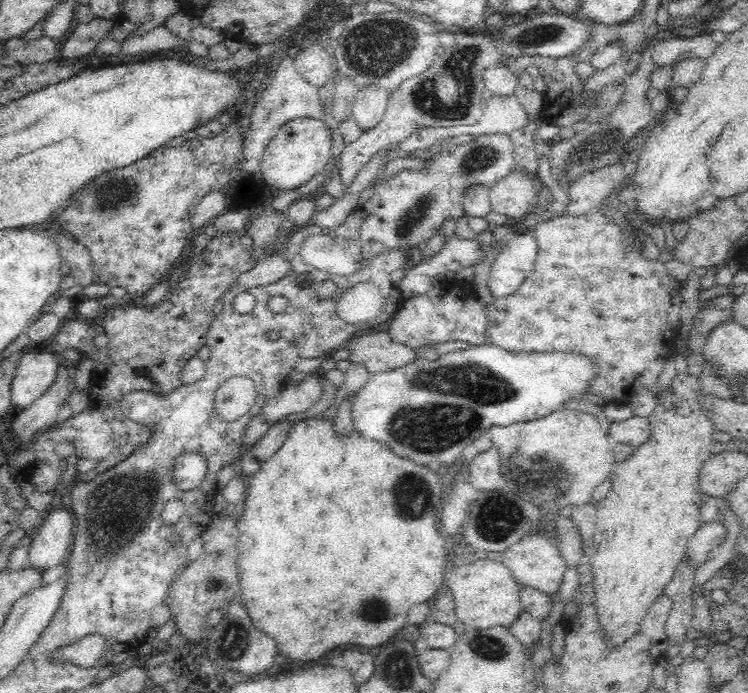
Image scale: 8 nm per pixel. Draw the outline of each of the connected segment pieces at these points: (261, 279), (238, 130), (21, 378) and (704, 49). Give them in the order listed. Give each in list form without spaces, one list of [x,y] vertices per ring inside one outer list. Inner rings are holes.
[[[274,254],[262,259],[252,270],[240,274],[238,280],[236,280],[236,286],[243,290],[264,286],[276,282],[277,279],[284,278],[284,274],[288,272],[292,272],[290,263],[286,259],[282,259],[280,255]]]
[[[233,119],[223,131],[214,137],[197,137],[184,141],[180,146],[164,146],[152,154],[132,162],[124,168],[95,176],[80,192],[74,192],[68,206],[58,211],[57,222],[70,238],[85,246],[90,253],[94,283],[108,288],[121,286],[128,296],[138,300],[146,291],[154,288],[160,279],[180,260],[188,236],[192,232],[191,218],[196,205],[212,190],[226,190],[230,180],[230,168],[238,167],[242,160],[245,128]]]
[[[54,352],[23,353],[11,384],[11,404],[14,412],[30,406],[56,380],[58,361]]]
[[[708,33],[685,39],[668,35],[666,39],[656,42],[653,46],[652,60],[657,67],[670,65],[684,58],[705,60],[716,50],[717,45]]]

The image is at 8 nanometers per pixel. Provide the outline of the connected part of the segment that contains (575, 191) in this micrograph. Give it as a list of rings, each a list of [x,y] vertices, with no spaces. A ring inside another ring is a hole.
[[[618,162],[576,178],[567,188],[569,204],[560,209],[566,215],[580,216],[601,206],[604,198],[608,198],[616,188],[621,188],[627,182],[624,170],[624,165]]]

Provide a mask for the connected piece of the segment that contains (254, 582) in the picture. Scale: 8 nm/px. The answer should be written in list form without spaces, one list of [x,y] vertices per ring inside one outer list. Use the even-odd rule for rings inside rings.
[[[309,417],[297,422],[288,439],[274,454],[274,457],[271,457],[254,475],[246,477],[246,482],[249,486],[248,493],[244,500],[244,509],[239,516],[238,524],[236,524],[239,530],[237,568],[242,594],[242,596],[239,595],[239,600],[242,600],[248,616],[252,618],[254,628],[272,636],[280,654],[284,654],[292,660],[312,662],[336,648],[348,648],[348,646],[376,648],[376,646],[388,642],[392,636],[396,636],[408,624],[408,612],[414,604],[422,604],[422,602],[434,598],[436,592],[444,586],[443,579],[448,566],[450,566],[450,561],[446,556],[445,535],[438,528],[437,521],[438,508],[445,500],[446,494],[442,492],[443,483],[440,481],[436,468],[428,470],[428,467],[408,462],[406,458],[398,458],[386,446],[382,446],[378,442],[366,442],[364,437],[360,437],[360,434],[356,433],[356,430],[349,436],[338,437],[334,433],[332,418],[323,421],[316,417]],[[296,582],[298,582],[298,586],[300,584],[312,584],[312,586],[286,588]]]

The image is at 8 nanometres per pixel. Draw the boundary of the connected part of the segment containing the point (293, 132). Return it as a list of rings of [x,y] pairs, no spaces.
[[[294,118],[280,127],[267,142],[259,170],[266,186],[276,190],[294,190],[322,171],[331,153],[330,129],[324,119]]]

